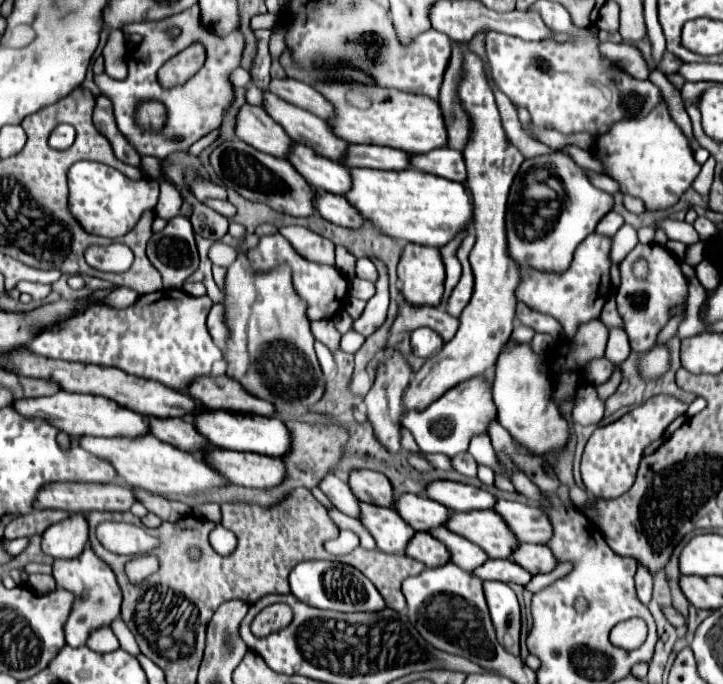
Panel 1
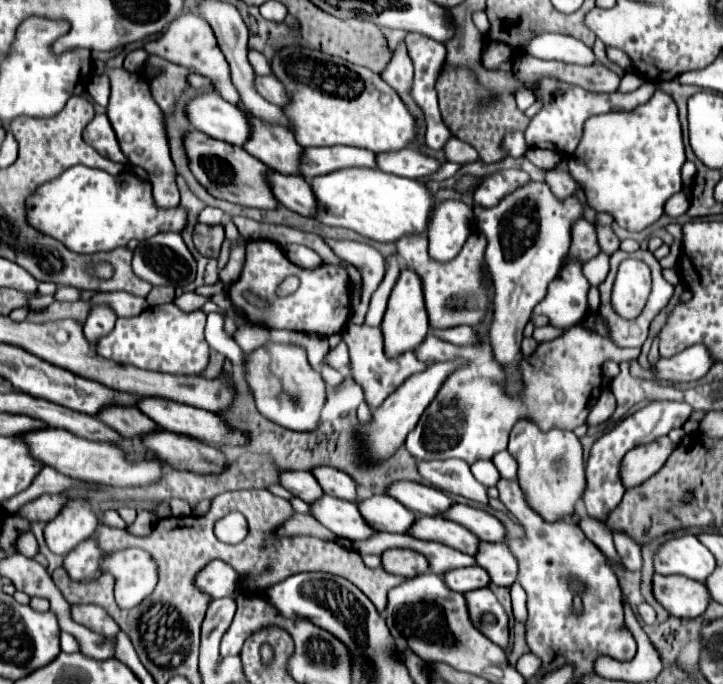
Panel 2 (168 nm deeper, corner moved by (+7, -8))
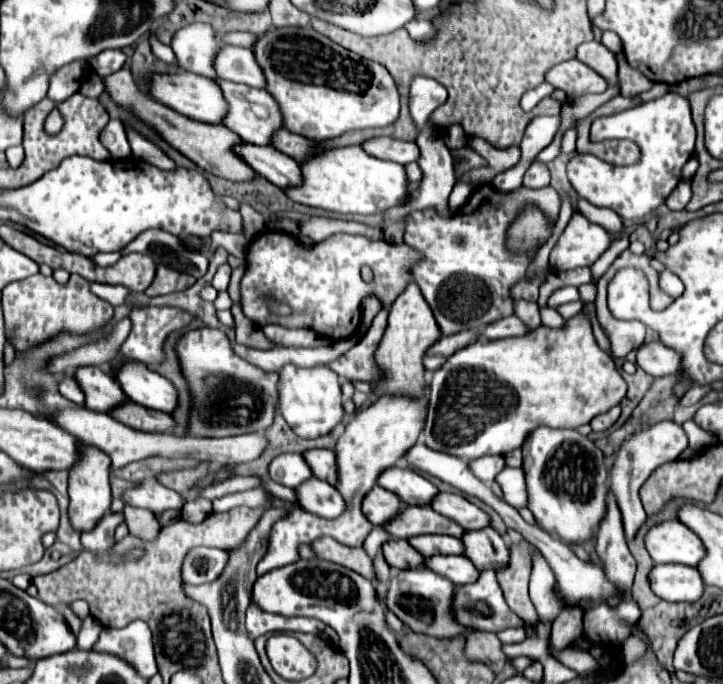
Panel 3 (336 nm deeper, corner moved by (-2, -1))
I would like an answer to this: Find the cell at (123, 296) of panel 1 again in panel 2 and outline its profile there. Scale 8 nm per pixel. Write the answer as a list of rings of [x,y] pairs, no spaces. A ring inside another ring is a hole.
[[[105,304],[91,306],[91,312],[83,326],[83,332],[89,340],[89,344],[93,344],[97,338],[105,336],[105,332],[109,332],[115,326],[115,320],[117,320],[117,314],[109,306],[105,306]]]

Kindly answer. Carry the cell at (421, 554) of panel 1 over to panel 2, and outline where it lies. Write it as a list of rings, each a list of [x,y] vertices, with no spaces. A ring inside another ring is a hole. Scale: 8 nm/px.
[[[391,548],[385,550],[383,556],[383,568],[391,574],[399,574],[405,578],[415,578],[419,574],[425,574],[429,570],[429,562],[423,554],[413,552],[413,550],[405,550],[405,548]]]

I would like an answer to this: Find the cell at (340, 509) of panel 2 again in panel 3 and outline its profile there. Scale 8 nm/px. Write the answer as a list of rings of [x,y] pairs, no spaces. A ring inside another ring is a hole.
[[[310,477],[306,479],[302,485],[298,485],[296,489],[296,499],[298,499],[298,505],[318,517],[326,517],[326,519],[334,519],[338,517],[346,503],[344,499],[340,497],[340,493],[328,485],[326,481],[320,481],[316,477]]]

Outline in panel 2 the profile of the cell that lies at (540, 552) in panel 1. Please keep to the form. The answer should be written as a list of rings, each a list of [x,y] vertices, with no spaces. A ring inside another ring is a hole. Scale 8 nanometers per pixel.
[[[481,542],[475,560],[481,568],[485,568],[489,572],[491,582],[497,584],[497,586],[509,588],[517,580],[519,562],[517,562],[517,558],[513,556],[513,552],[509,550],[507,544]]]

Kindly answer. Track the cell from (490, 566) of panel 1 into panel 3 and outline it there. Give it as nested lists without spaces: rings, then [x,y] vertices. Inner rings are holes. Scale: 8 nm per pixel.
[[[450,555],[450,557],[426,557],[426,565],[430,571],[450,579],[454,585],[466,585],[478,579],[480,571],[470,565],[470,561],[464,555]]]

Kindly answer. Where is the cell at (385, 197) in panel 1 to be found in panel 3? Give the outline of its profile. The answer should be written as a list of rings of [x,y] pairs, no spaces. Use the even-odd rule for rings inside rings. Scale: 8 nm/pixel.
[[[346,145],[338,149],[330,149],[330,153],[322,153],[322,157],[314,157],[314,161],[306,161],[306,165],[300,163],[302,169],[302,185],[294,189],[284,189],[284,193],[302,205],[308,207],[320,207],[326,211],[334,213],[360,213],[360,215],[370,215],[370,213],[384,213],[386,209],[404,203],[406,199],[406,171],[402,165],[392,163],[392,161],[382,161],[376,157],[370,157],[360,145]]]

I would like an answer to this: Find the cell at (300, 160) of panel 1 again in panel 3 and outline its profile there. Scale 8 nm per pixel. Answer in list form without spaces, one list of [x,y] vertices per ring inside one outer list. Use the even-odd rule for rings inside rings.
[[[214,79],[214,81],[218,81],[218,87],[222,89],[222,97],[226,97],[226,103],[230,105],[230,113],[226,115],[226,121],[222,121],[222,125],[226,125],[228,129],[234,129],[234,133],[238,133],[238,137],[242,137],[242,141],[246,143],[270,145],[272,133],[282,127],[282,115],[272,95],[266,93],[264,89],[254,89],[254,87],[230,83],[224,79]]]

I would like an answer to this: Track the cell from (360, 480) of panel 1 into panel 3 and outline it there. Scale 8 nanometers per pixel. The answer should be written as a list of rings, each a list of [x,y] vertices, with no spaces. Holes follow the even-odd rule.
[[[308,449],[302,453],[304,461],[308,461],[308,467],[316,479],[322,479],[330,485],[336,483],[336,455],[330,449]]]

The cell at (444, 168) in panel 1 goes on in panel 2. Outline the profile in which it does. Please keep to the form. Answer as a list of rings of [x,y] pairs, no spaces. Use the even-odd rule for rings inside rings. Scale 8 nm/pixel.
[[[407,148],[401,152],[383,152],[381,156],[377,156],[377,166],[383,172],[419,180],[435,174],[441,168],[441,162],[417,148]]]

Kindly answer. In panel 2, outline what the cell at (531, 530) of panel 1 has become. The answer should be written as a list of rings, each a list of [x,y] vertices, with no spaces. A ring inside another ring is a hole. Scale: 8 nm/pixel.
[[[455,504],[445,518],[465,524],[471,532],[475,532],[483,542],[505,542],[507,538],[507,528],[503,526],[501,520],[497,520],[491,512],[475,508],[475,506],[465,506],[465,504]]]

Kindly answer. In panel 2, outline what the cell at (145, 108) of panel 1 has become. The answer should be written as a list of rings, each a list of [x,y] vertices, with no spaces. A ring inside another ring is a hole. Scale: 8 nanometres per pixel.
[[[105,68],[105,74],[111,82],[111,98],[107,106],[107,116],[117,134],[123,154],[129,158],[131,166],[147,170],[153,184],[153,198],[159,208],[175,208],[179,204],[179,190],[175,186],[175,166],[169,156],[169,142],[165,130],[165,114],[157,108],[145,78],[133,78],[125,68]]]

